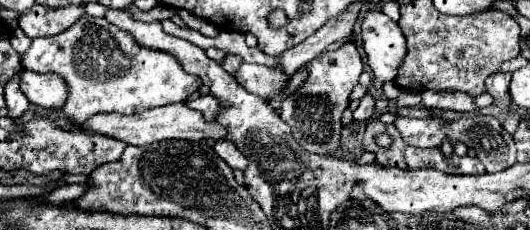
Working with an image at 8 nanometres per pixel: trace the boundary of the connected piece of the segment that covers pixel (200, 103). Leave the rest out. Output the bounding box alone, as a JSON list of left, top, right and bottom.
[189,95,219,121]

